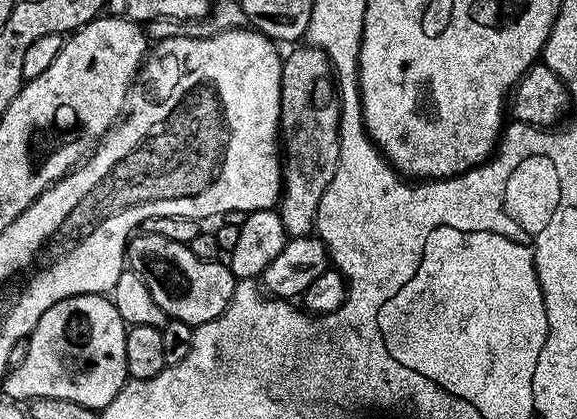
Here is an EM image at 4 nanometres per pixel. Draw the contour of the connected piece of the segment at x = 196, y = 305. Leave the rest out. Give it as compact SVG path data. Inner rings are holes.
M133 234L128 241L126 267L138 273L169 319L186 321L194 329L206 321L214 321L230 305L230 297L234 297L237 278L227 262L202 261L190 253L186 243L170 241L170 237Z

